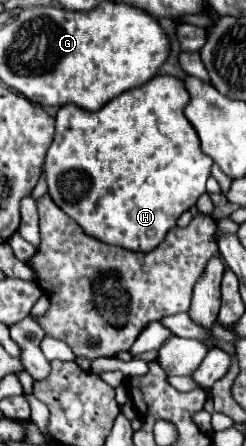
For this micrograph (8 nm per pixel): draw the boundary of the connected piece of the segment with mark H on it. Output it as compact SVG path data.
M154 76L146 84L132 88L98 112L64 104L56 114L54 142L46 152L44 170L52 200L72 218L82 230L106 244L122 246L134 252L150 252L172 230L182 212L190 210L206 192L212 158L202 154L194 126L184 116L190 96L182 80L174 76Z

